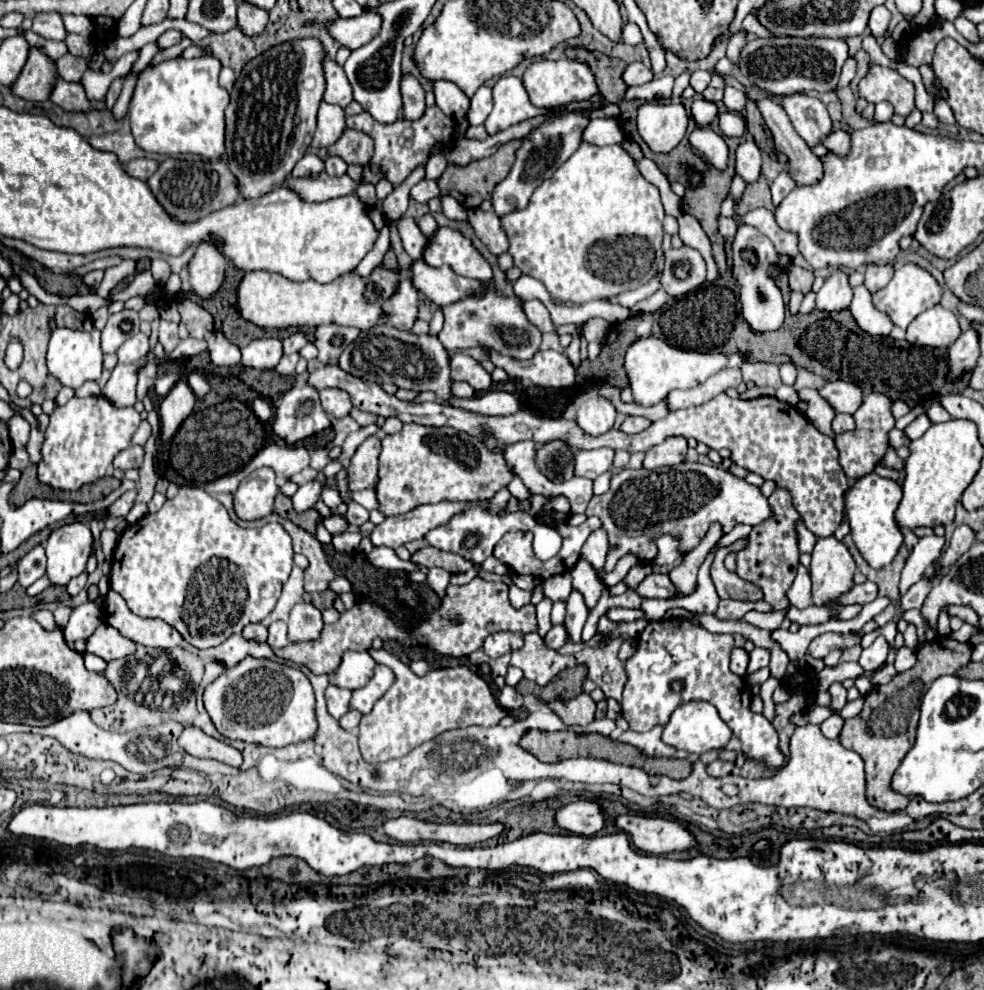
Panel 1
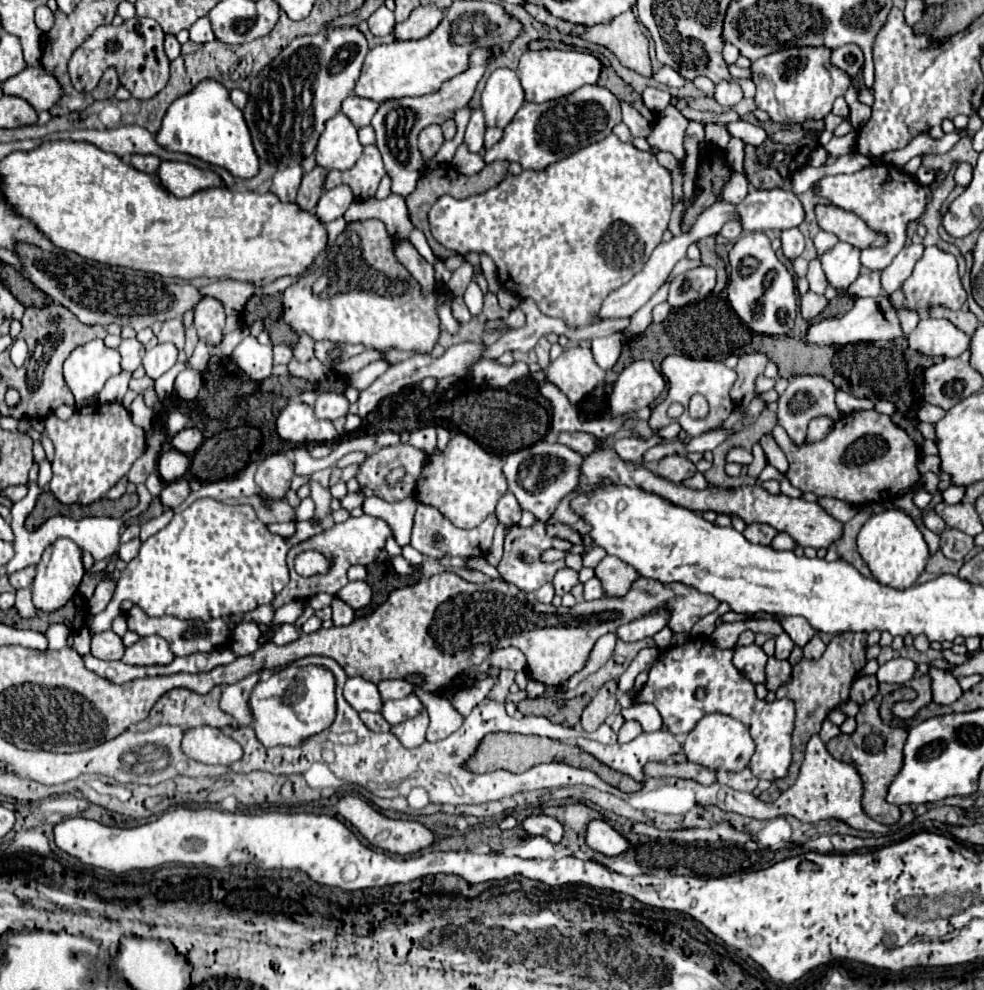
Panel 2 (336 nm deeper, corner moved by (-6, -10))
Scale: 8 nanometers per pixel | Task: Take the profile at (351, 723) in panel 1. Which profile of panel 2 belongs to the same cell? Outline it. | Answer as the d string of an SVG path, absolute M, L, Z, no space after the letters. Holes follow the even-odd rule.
M362 712L360 714L362 722L372 730L372 732L388 732L390 730L390 724L384 720L384 716L380 712Z

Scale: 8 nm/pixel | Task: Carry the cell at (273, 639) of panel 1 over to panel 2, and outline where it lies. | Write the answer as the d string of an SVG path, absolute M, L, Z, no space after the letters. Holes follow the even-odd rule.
M282 624L282 626L276 630L276 634L274 634L272 642L274 642L274 644L278 644L278 646L284 646L284 644L294 642L296 638L298 638L296 628L294 628L292 624Z

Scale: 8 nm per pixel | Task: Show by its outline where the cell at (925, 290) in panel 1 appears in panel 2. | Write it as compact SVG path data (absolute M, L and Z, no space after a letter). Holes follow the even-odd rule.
M936 246L926 248L924 256L914 266L914 272L904 282L902 290L904 290L904 296L906 296L906 306L914 308L918 312L926 310L930 304L940 304L940 306L946 306L946 308L952 308L952 310L960 310L966 304L966 296L968 296L962 282L960 282L960 276L958 276L956 256L944 252Z

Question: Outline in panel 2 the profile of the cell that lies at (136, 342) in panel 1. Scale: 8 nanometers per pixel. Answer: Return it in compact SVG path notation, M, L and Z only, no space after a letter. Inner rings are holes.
M156 344L154 348L150 348L142 360L146 374L156 380L160 378L164 372L168 372L178 360L178 348L174 344Z

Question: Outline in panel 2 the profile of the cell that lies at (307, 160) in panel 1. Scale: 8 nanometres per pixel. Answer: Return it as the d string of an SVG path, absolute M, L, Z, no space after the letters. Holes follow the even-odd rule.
M290 166L280 168L274 174L274 184L270 186L270 192L274 192L282 202L296 202L296 192L302 182L302 168Z

